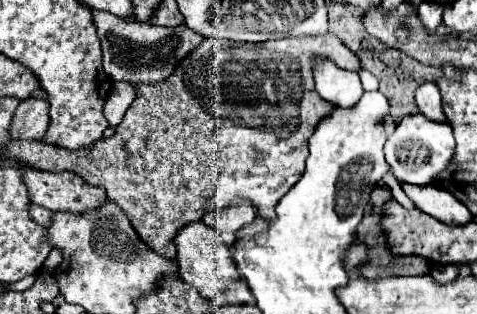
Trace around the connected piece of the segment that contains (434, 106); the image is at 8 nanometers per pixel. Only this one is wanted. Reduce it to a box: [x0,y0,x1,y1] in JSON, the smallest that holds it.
[415,82,445,122]

